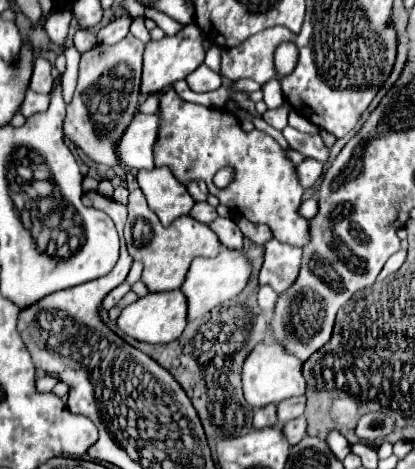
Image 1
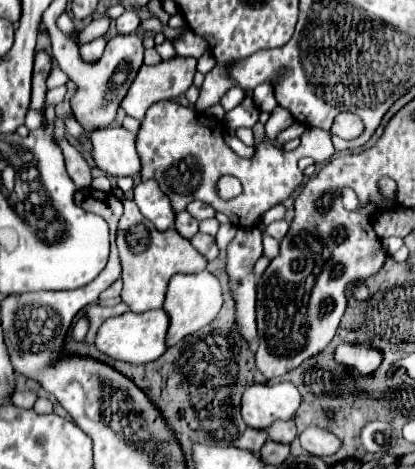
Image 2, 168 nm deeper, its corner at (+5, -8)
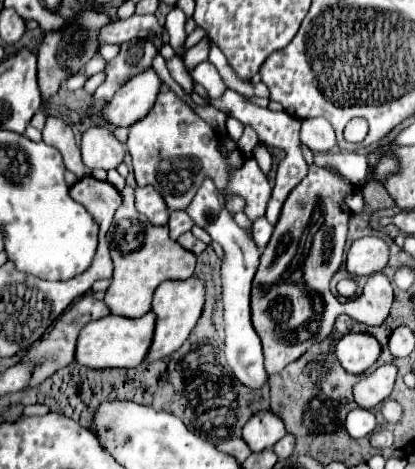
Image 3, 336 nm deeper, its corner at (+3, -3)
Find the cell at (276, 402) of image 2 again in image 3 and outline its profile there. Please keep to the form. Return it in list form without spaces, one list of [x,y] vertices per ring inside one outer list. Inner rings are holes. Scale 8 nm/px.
[[[273,411],[255,413],[243,427],[243,441],[249,445],[251,453],[271,449],[281,435],[285,435],[285,425]]]

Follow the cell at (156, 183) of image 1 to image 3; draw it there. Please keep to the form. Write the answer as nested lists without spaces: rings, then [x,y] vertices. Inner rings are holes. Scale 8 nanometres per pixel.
[[[137,187],[135,189],[135,207],[153,225],[165,225],[169,219],[165,201],[157,195],[157,191],[153,191],[153,187]]]

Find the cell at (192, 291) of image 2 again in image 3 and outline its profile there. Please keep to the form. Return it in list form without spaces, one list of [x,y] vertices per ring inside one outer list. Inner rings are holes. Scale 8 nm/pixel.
[[[185,279],[185,281],[165,281],[155,289],[151,311],[155,313],[155,333],[153,333],[153,343],[145,355],[145,363],[169,357],[173,351],[177,351],[185,339],[189,337],[191,329],[195,327],[201,309],[205,301],[205,287],[203,281],[199,279]]]

